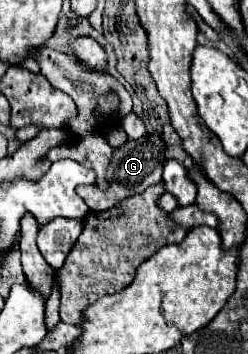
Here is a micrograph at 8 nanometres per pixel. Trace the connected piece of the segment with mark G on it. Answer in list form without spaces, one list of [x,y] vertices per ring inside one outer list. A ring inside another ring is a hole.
[[[142,136],[138,140],[126,140],[120,148],[112,152],[112,160],[106,170],[108,188],[100,190],[98,186],[78,186],[76,194],[90,206],[92,212],[102,212],[106,208],[112,208],[120,200],[144,192],[148,186],[158,184],[164,168],[164,142],[158,136]]]

